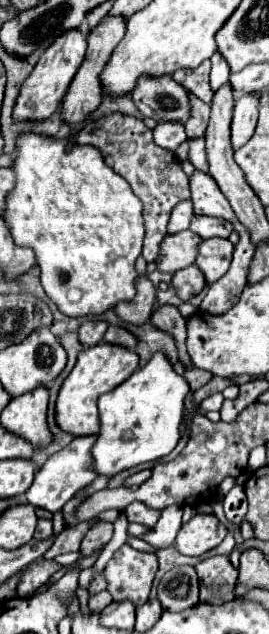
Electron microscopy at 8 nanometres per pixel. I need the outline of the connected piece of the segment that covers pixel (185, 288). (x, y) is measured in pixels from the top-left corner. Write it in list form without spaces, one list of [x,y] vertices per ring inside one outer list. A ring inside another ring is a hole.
[[[190,265],[186,269],[176,271],[172,283],[174,283],[174,287],[178,291],[178,297],[182,301],[190,301],[194,295],[198,295],[206,287],[206,279],[196,265]]]

